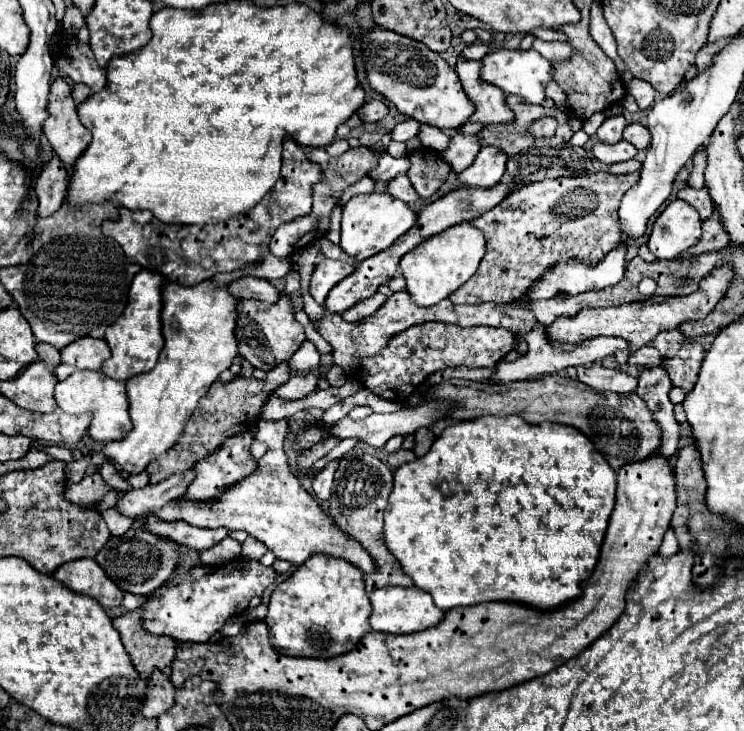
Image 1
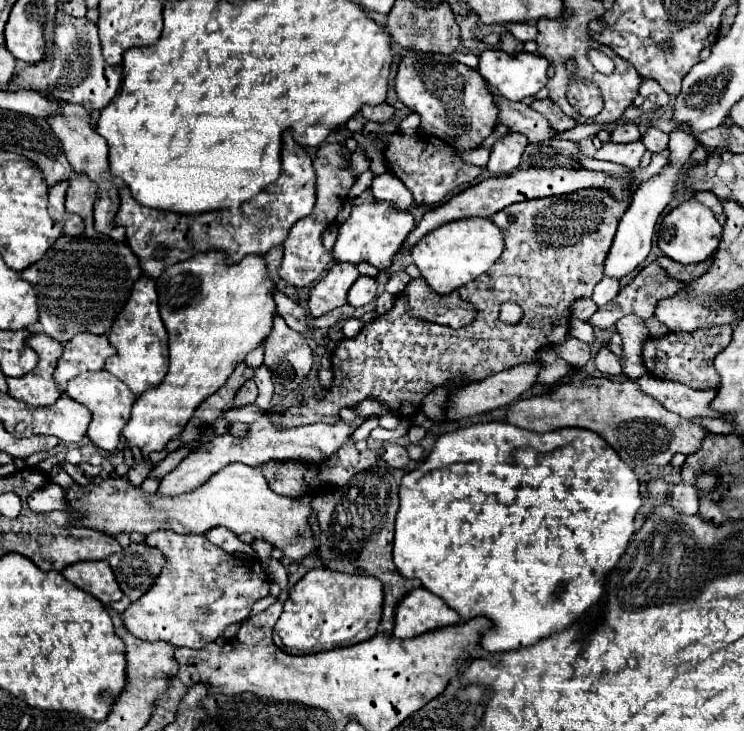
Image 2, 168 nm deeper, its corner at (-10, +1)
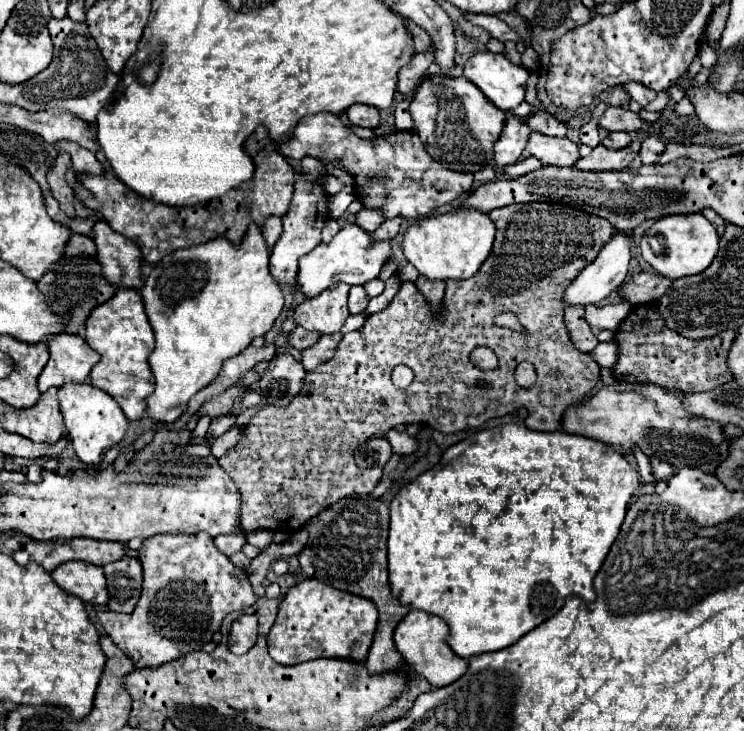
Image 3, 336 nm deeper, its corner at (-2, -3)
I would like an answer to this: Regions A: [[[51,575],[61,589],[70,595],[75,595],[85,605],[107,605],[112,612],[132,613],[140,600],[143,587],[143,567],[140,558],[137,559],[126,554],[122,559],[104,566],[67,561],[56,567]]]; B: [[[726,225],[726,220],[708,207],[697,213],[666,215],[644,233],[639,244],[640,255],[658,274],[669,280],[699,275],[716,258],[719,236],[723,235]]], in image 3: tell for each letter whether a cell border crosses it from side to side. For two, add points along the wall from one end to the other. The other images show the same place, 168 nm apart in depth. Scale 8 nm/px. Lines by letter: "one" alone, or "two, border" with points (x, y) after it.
A: two, border (103, 566), (102, 570), (108, 595), (107, 604)
B: two, border (701, 212), (711, 224), (719, 235)

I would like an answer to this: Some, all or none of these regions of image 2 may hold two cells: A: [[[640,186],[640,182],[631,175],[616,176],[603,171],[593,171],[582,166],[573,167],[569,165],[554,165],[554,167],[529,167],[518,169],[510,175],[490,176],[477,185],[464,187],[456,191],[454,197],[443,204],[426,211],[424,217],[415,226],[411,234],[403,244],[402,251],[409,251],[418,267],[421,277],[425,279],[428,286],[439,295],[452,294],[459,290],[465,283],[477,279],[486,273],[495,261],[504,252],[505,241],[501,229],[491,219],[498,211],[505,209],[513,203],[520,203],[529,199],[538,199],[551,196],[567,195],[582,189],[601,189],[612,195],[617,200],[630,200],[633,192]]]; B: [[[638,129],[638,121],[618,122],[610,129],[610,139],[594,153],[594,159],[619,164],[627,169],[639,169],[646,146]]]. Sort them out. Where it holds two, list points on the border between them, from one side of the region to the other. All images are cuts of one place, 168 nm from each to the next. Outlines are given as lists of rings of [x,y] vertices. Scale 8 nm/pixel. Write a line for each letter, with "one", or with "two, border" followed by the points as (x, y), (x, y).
A: two, border (490, 218), (487, 216), (465, 216), (450, 220), (424, 234), (408, 250)
B: two, border (640, 140), (622, 143), (609, 141)

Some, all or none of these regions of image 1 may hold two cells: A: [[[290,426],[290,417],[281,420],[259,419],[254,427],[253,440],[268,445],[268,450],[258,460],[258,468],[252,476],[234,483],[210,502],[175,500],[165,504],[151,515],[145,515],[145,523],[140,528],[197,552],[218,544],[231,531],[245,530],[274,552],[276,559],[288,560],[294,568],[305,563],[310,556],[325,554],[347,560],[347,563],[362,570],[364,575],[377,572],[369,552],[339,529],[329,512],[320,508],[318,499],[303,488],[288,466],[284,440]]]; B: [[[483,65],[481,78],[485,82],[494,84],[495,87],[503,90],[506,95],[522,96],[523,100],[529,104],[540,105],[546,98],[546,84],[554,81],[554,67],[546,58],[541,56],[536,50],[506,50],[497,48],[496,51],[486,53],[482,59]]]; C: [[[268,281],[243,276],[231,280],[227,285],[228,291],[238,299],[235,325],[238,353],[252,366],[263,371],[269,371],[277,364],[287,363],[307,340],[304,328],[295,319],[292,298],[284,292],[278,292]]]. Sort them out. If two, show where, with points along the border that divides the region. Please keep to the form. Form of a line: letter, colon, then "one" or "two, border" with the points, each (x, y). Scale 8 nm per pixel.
A: two, border (152, 514), (167, 522), (183, 519), (196, 526), (223, 526), (230, 531)
B: one
C: two, border (279, 292), (277, 299), (273, 302), (261, 301), (255, 298), (238, 299)

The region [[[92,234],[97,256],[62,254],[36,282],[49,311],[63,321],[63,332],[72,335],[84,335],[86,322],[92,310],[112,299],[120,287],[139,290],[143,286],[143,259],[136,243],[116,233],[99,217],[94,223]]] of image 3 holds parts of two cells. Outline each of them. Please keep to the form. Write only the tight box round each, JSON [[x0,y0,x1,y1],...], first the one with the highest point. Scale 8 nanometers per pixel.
[[92,218,143,290],[36,254,120,335]]

